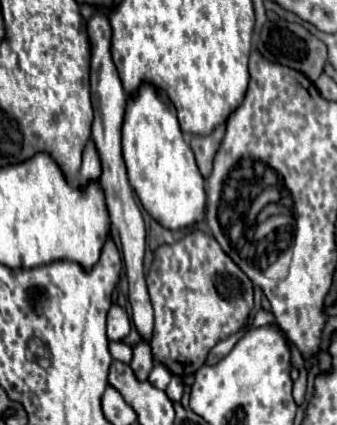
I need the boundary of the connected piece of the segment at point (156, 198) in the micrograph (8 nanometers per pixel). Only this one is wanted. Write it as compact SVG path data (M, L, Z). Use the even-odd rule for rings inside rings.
M150 84L140 86L138 94L128 98L122 126L122 152L132 190L136 192L142 208L160 226L182 230L206 220L204 178L196 166L190 146L184 142L176 110L166 104L160 92Z

